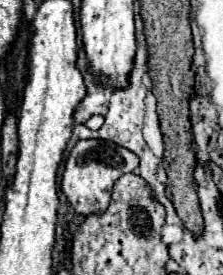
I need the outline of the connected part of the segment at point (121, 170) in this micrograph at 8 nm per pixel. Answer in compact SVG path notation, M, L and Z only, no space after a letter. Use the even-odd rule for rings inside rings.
M79 140L67 158L65 172L61 178L61 190L65 192L69 204L75 208L77 214L103 214L109 206L111 190L117 178L127 172L133 172L137 166L139 158L119 144L107 140Z

